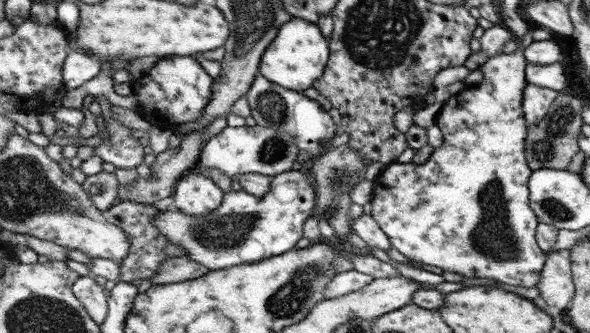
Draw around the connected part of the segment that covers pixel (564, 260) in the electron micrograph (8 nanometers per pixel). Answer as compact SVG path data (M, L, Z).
M558 249L548 253L537 281L537 290L541 298L550 307L565 310L574 296L571 282L569 251Z

